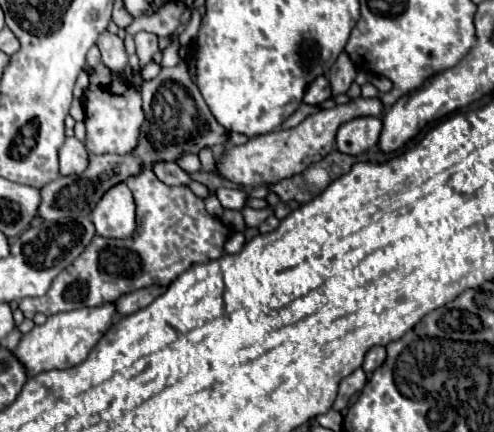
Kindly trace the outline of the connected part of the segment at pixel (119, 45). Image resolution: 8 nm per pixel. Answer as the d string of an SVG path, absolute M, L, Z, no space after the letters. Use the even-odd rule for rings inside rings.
M107 30L99 36L97 40L97 46L101 50L101 56L103 56L103 64L109 66L113 72L121 74L127 64L129 64L129 56L125 52L125 44L123 40L117 36L117 34L109 34Z

